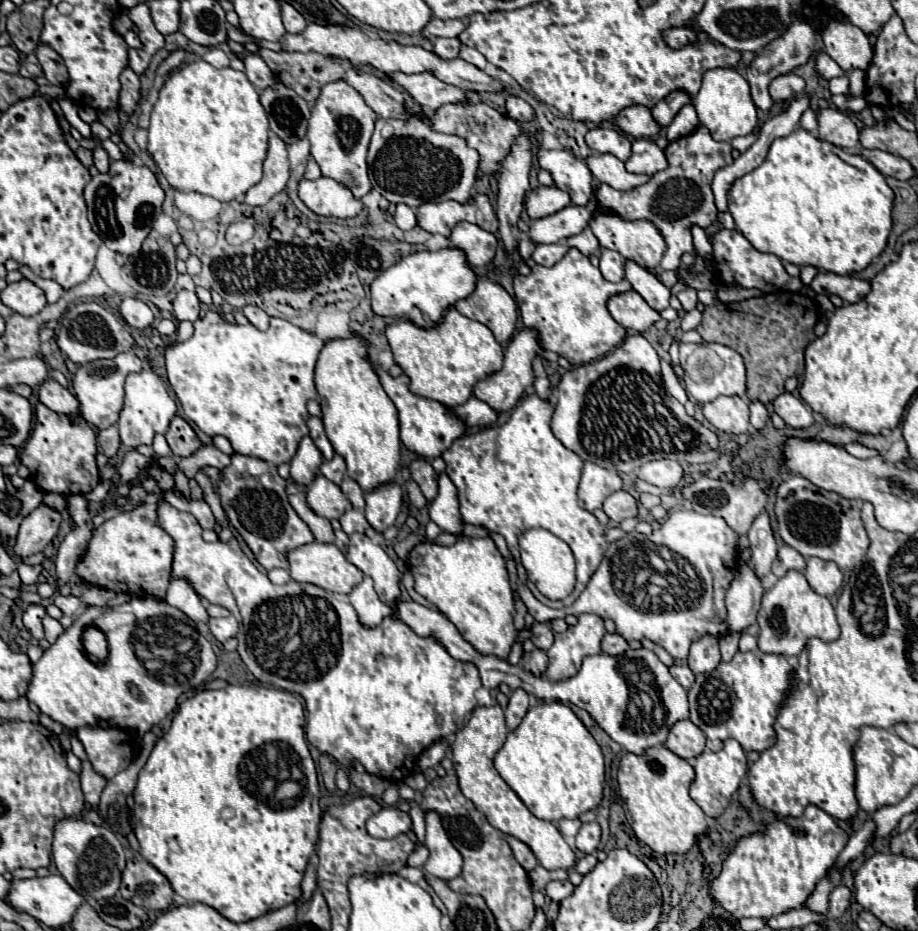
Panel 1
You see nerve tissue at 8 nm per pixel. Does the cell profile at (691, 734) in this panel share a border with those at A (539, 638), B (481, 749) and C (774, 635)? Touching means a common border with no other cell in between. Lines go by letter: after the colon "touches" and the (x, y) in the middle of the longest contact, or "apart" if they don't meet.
A: apart
B: apart
C: apart

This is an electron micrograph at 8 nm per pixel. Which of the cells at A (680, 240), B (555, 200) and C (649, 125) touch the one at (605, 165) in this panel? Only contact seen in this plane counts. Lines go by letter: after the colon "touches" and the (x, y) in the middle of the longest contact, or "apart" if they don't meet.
A: touches (623, 190)
B: apart
C: apart

